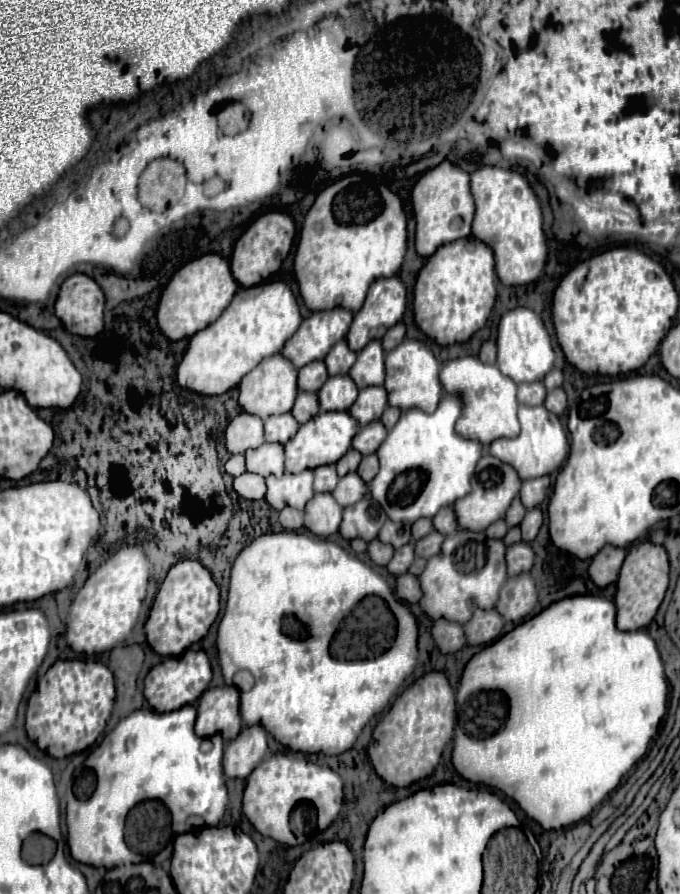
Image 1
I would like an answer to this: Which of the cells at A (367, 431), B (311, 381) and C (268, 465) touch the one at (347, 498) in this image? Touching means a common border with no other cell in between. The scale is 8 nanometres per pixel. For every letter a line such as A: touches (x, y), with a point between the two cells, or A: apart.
A: apart
B: apart
C: apart

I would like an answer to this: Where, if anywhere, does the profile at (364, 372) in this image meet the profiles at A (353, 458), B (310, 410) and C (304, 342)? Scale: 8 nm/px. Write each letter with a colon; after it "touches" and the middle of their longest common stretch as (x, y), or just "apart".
A: apart
B: apart
C: apart

